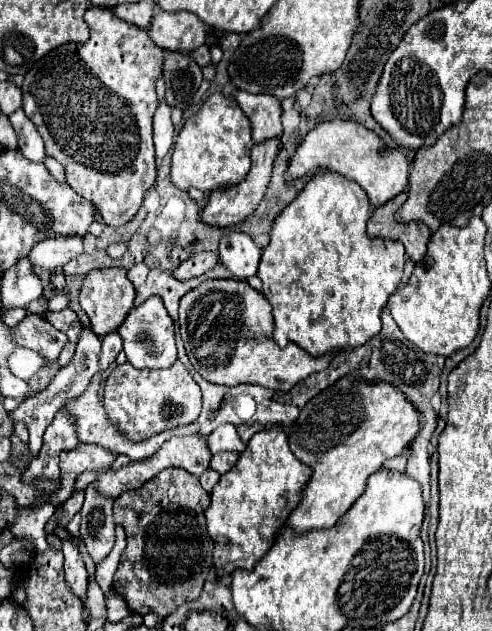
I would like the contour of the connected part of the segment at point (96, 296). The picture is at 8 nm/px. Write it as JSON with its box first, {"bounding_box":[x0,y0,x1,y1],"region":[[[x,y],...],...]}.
{"bounding_box":[79,268,135,338],"region":[[[123,268],[91,270],[85,276],[81,292],[79,292],[79,304],[87,312],[91,326],[93,326],[93,332],[99,338],[103,338],[105,334],[109,334],[121,326],[121,322],[125,320],[125,316],[133,308],[133,300],[135,300],[135,288],[127,278],[127,270],[123,270]]]}

